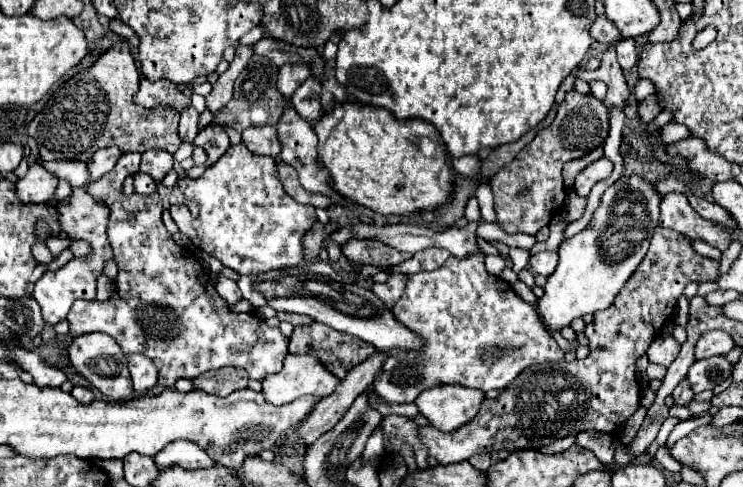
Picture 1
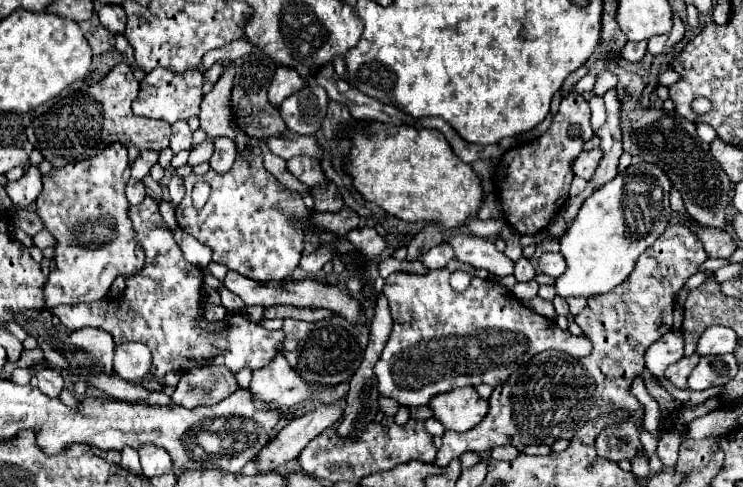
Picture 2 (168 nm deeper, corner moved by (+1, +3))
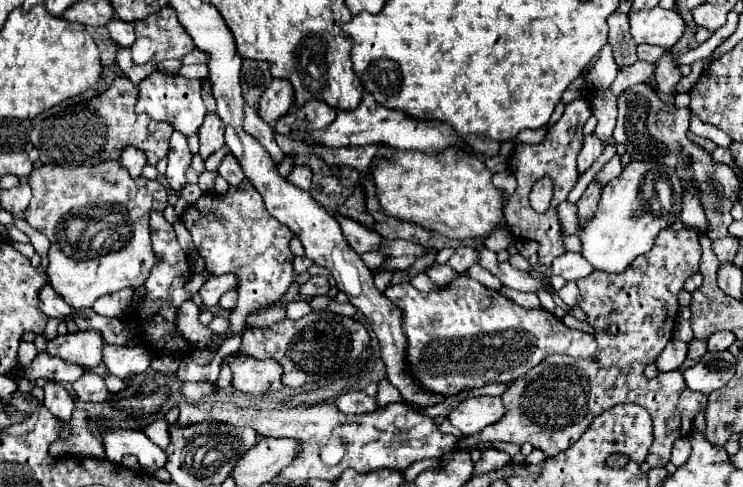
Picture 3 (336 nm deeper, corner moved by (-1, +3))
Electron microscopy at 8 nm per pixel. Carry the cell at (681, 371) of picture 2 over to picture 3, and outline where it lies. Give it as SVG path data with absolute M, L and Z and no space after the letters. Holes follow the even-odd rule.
M694 338L694 340L688 344L688 356L686 356L684 364L680 366L680 370L686 370L686 368L698 364L700 358L702 358L706 352L708 352L708 350L706 350L706 340L698 340L698 338Z

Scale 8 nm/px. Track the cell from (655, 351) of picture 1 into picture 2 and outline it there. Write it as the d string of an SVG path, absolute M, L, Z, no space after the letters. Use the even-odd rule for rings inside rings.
M678 330L666 332L658 342L654 342L646 350L646 368L660 380L660 384L666 380L664 370L678 362L684 356L684 342L682 334Z

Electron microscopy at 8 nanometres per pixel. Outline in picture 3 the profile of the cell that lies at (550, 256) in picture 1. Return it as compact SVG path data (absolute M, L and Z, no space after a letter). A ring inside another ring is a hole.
M566 252L552 262L552 274L560 274L564 280L580 280L592 272L592 264L584 262L582 254Z

